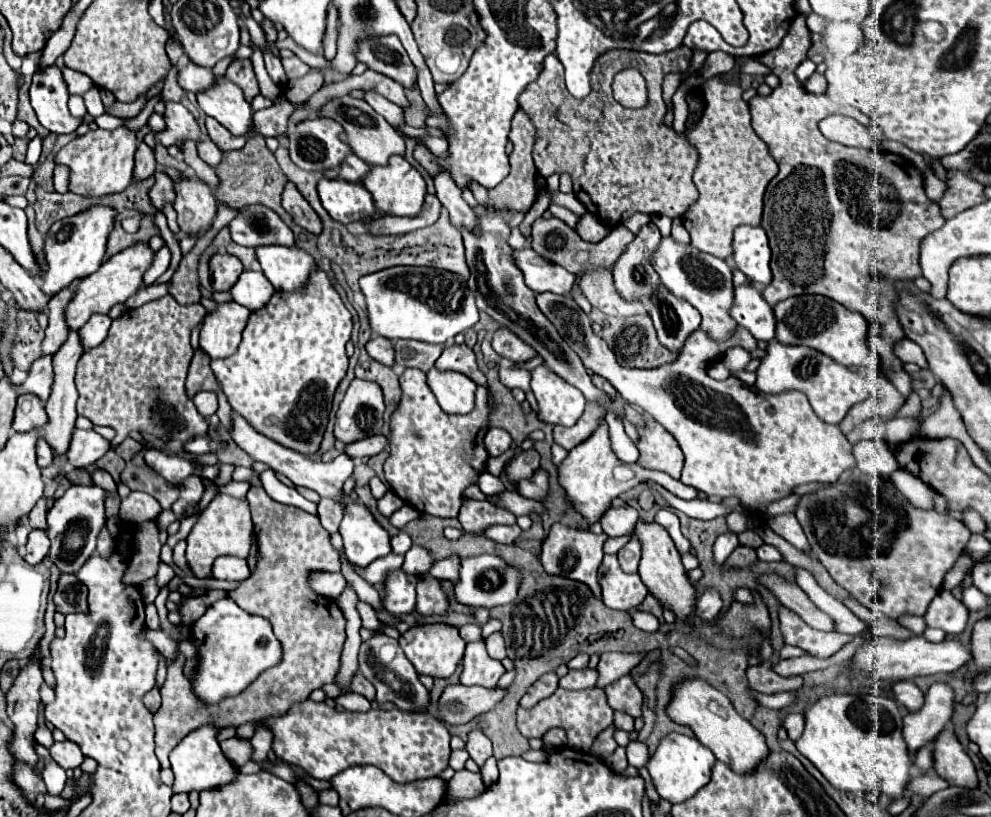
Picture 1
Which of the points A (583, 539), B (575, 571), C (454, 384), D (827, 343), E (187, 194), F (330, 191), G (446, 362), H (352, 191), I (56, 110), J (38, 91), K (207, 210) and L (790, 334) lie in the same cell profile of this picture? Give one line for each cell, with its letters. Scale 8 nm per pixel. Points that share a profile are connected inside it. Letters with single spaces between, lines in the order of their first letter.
A B
C
D L
E K
F H
G
I J

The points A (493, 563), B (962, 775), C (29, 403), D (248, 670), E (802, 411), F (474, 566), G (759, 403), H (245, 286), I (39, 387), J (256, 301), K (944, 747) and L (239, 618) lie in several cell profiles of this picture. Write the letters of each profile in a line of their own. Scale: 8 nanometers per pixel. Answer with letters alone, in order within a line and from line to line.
A F
B K
C
D L
E G
H J
I

